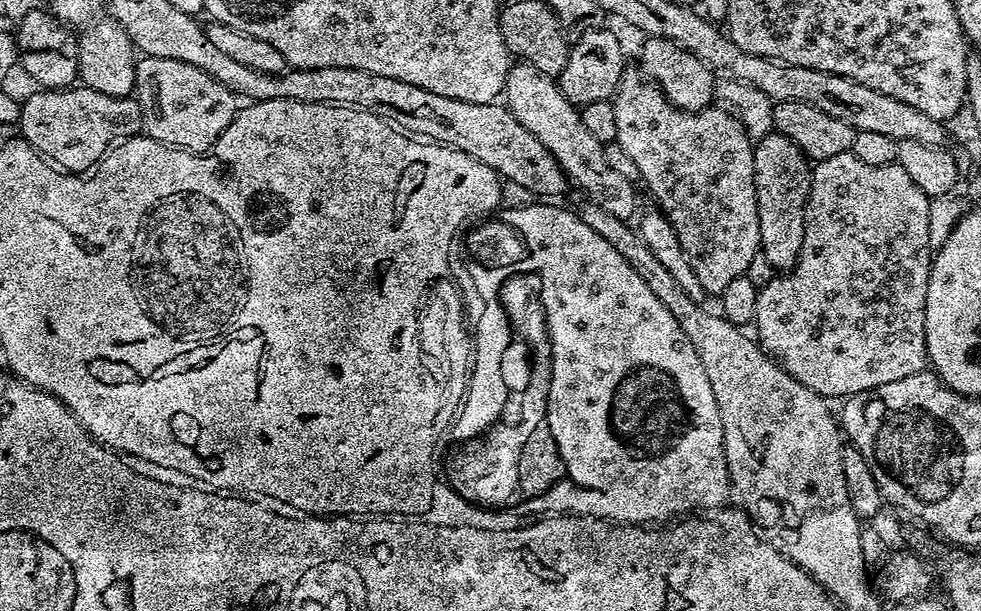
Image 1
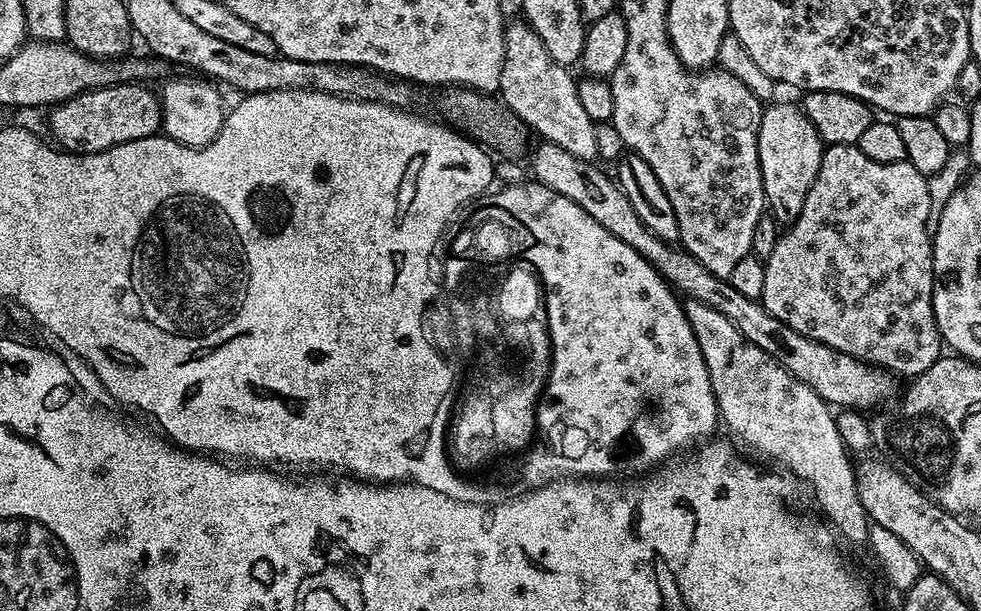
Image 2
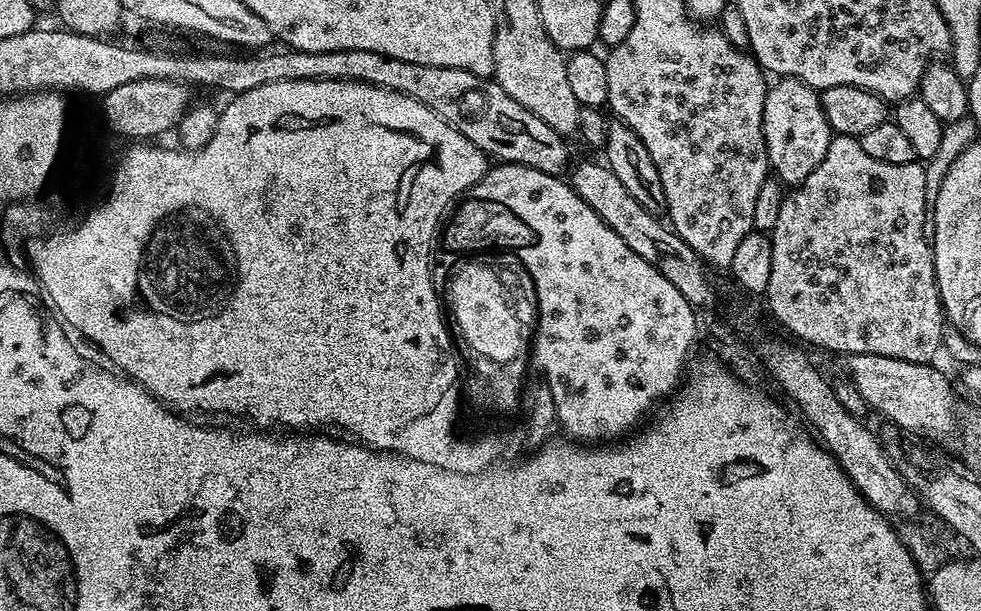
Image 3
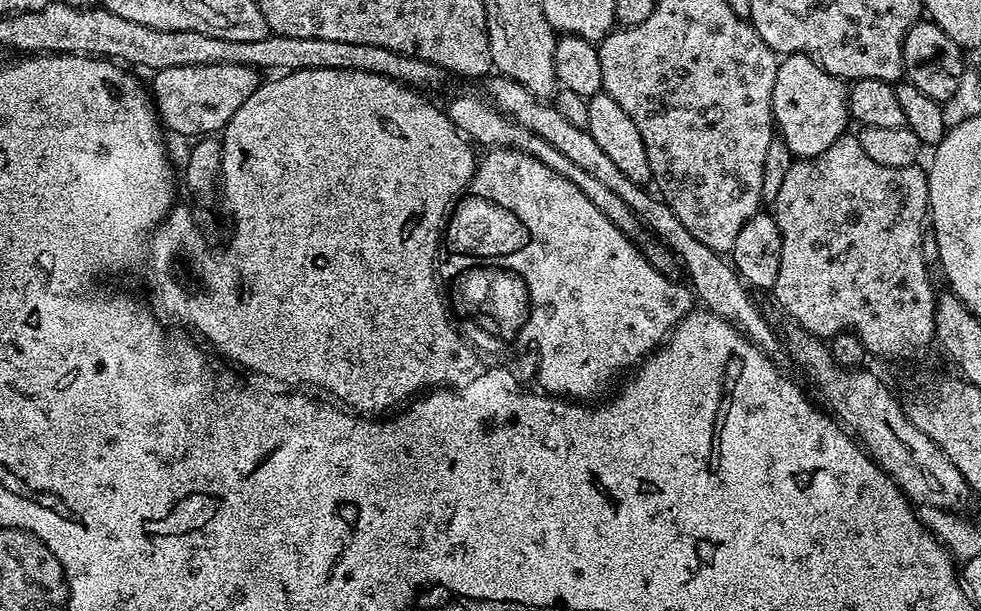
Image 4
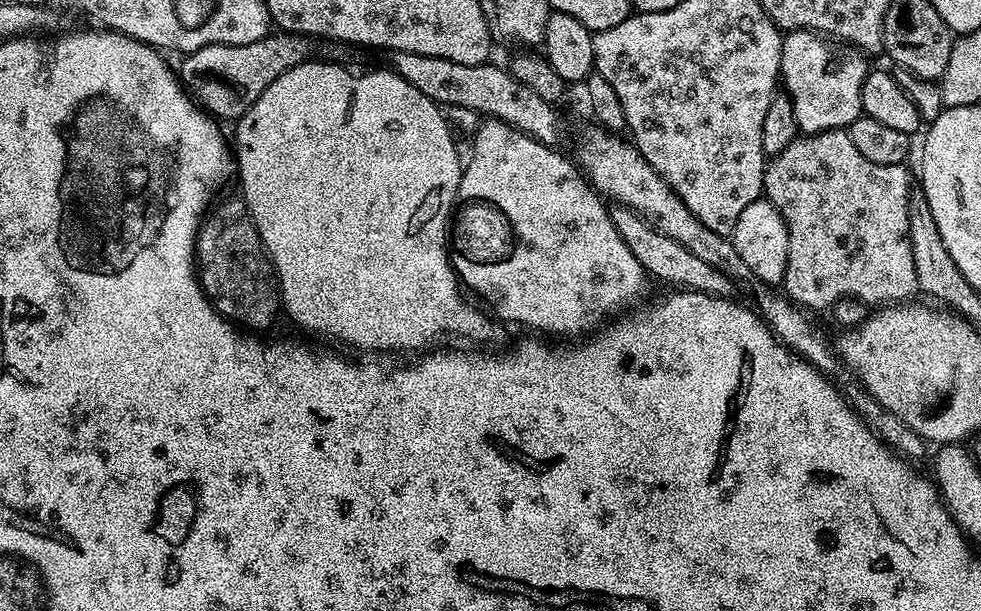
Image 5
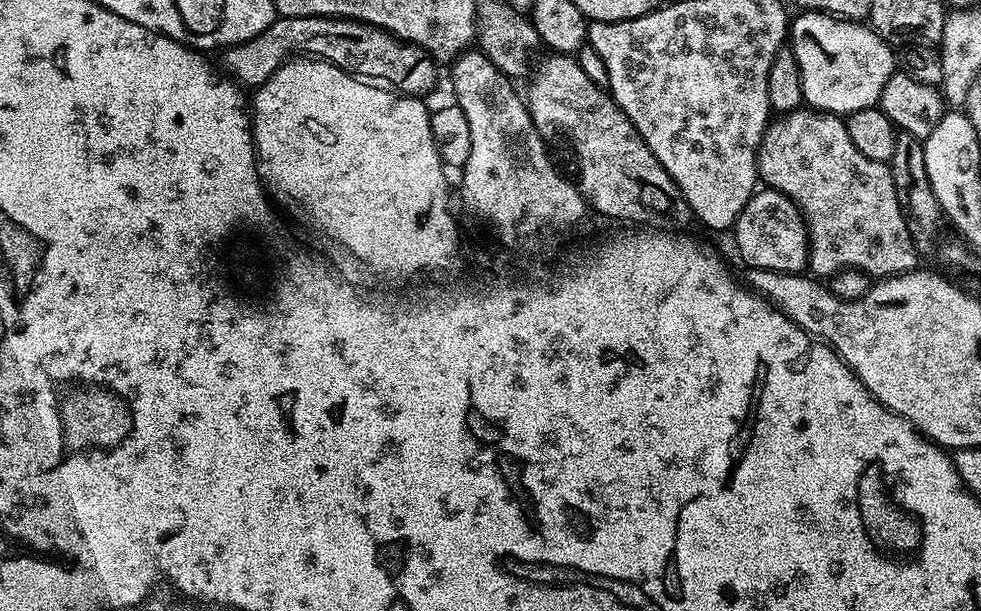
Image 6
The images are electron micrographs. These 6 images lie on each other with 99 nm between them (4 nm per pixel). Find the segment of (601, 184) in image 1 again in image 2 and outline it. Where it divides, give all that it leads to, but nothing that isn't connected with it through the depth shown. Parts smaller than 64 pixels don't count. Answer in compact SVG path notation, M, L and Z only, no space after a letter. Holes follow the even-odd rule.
M517 18L513 24L511 21L505 27L504 61L502 62L500 90L498 93L503 106L513 112L535 135L537 132L541 141L554 146L562 146L562 150L566 150L574 158L592 162L597 159L595 148L596 124L590 118L590 114L586 114L586 110L582 110L582 102L578 102L576 80L568 72L571 71L565 65L554 62L554 58L550 58L546 46L542 46L542 38L538 38L535 30L523 19Z

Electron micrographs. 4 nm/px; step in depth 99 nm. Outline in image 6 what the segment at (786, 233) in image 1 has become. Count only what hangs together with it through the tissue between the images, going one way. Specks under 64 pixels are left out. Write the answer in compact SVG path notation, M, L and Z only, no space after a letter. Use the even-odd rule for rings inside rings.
M804 10L799 15L790 24L790 49L801 74L803 103L815 111L830 112L841 118L858 110L877 107L882 86L886 86L886 82L898 68L898 56L893 45L882 39L875 29L864 22L841 20L828 12Z

